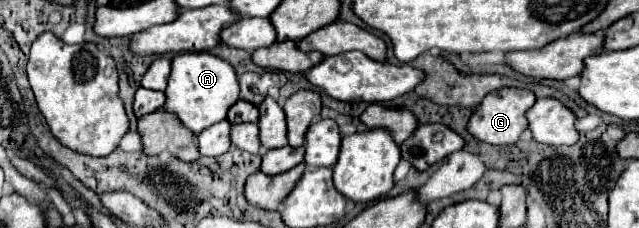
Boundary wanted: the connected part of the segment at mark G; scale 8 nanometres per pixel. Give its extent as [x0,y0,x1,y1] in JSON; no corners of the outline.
[467,88,535,146]

